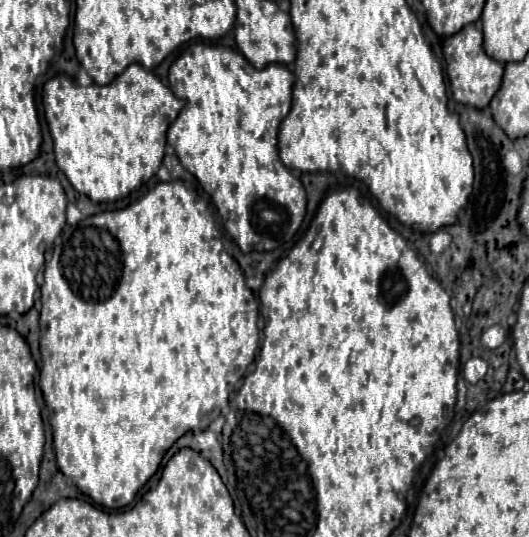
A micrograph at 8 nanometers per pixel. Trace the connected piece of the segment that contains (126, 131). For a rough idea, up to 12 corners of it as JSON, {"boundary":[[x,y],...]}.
{"boundary":[[131,63],[59,73],[43,107],[59,169],[103,203],[157,173],[183,103]]}

